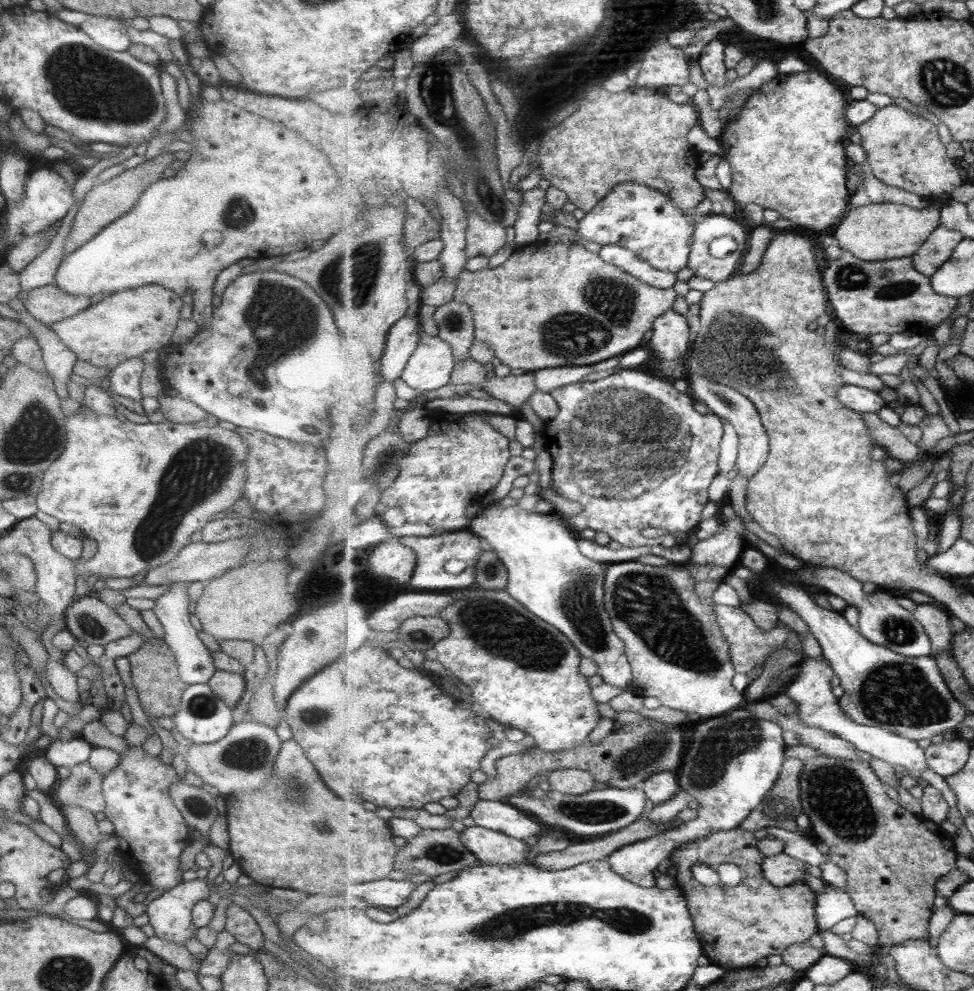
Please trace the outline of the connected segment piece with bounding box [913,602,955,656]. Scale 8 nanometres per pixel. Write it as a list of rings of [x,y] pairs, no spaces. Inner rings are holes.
[[[934,602],[919,603],[915,608],[915,619],[926,629],[931,639],[932,656],[952,646],[953,635],[951,630],[950,614]]]

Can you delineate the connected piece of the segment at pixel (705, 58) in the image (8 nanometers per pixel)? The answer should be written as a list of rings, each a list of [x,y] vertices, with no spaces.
[[[717,37],[705,45],[697,59],[706,81],[715,87],[725,87],[729,83],[726,64],[726,47]]]

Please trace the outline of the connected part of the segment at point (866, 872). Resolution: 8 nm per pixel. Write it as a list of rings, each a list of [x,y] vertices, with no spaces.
[[[818,755],[803,767],[799,777],[804,812],[812,822],[810,833],[819,836],[820,842],[830,849],[829,858],[845,871],[847,886],[844,889],[853,899],[859,915],[876,924],[878,944],[891,948],[908,941],[929,940],[929,920],[938,897],[936,882],[957,869],[958,865],[954,836],[947,834],[938,823],[912,814],[895,799],[889,798],[887,786],[865,761]]]

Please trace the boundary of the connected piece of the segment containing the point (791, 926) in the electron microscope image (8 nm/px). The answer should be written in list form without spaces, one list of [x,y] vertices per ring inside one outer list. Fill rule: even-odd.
[[[740,826],[733,830],[722,830],[697,838],[695,842],[677,846],[665,864],[666,870],[673,872],[677,886],[686,895],[690,913],[695,920],[695,930],[704,944],[704,956],[712,964],[728,970],[755,966],[757,960],[782,955],[791,945],[807,943],[807,940],[819,932],[815,907],[818,899],[813,890],[803,881],[795,881],[786,887],[777,887],[766,877],[764,862],[768,857],[758,847],[757,836]],[[731,862],[745,872],[741,886],[729,888],[729,894],[719,894],[721,914],[709,914],[709,896],[701,896],[701,881],[697,879],[697,866],[703,863],[718,866]]]

